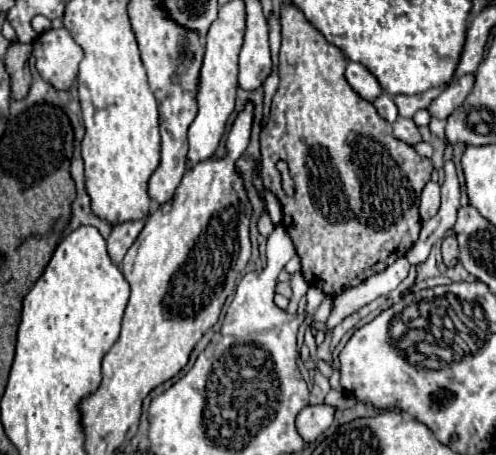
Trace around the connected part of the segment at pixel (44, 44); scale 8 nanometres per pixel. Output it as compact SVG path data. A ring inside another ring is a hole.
M65 27L49 29L33 39L33 57L39 75L55 89L69 89L83 59L81 47Z

